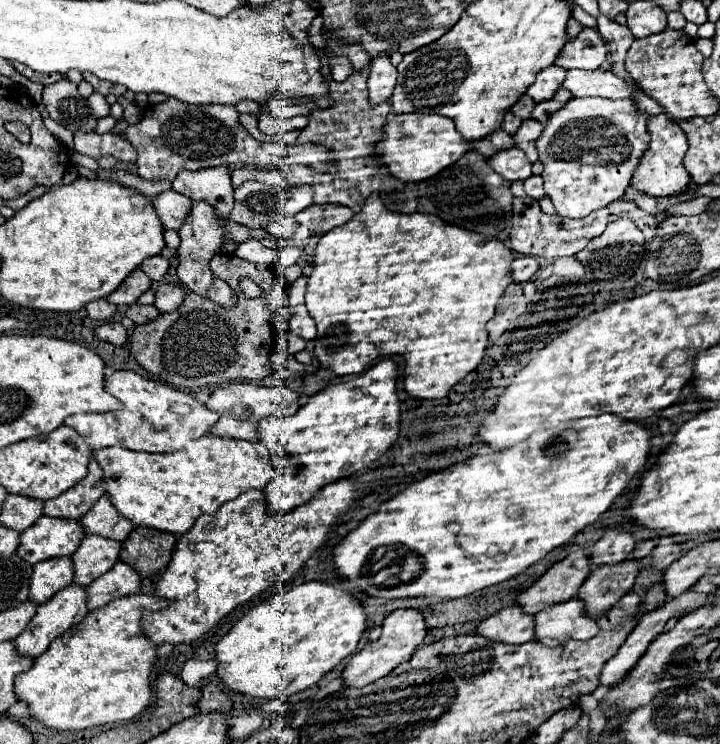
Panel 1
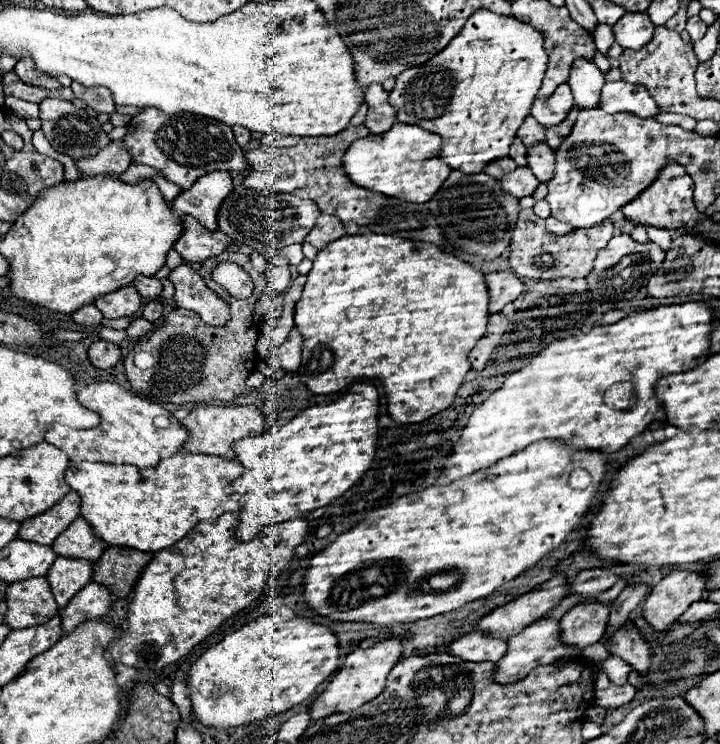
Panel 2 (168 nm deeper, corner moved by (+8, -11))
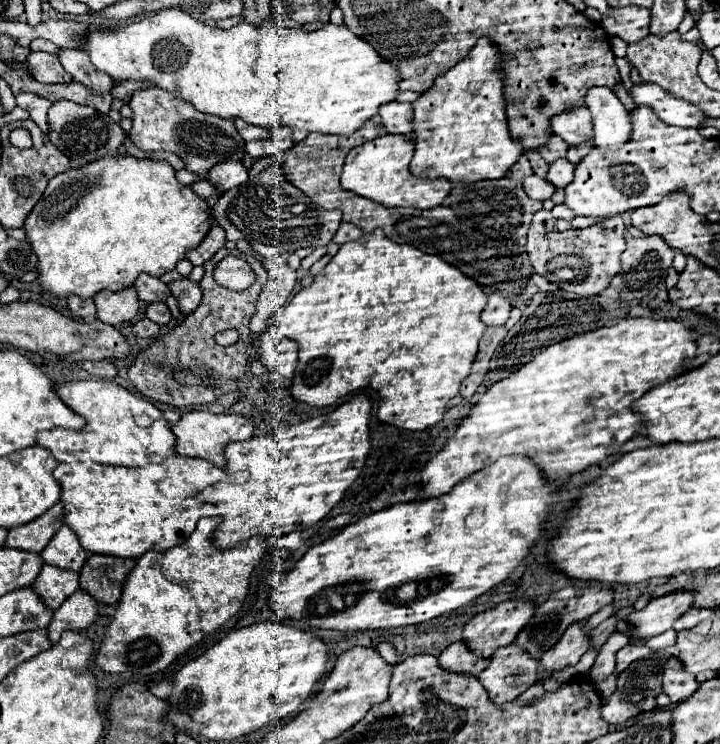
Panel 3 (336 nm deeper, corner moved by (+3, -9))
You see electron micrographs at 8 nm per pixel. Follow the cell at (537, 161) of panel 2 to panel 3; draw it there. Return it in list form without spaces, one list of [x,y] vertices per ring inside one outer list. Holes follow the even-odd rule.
[[[567,159],[553,161],[553,163],[549,165],[547,179],[549,179],[555,187],[565,187],[569,181],[573,181],[573,165],[571,165]]]

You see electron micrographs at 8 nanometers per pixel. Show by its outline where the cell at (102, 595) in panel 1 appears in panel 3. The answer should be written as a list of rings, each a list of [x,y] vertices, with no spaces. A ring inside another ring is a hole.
[[[79,589],[55,611],[53,621],[47,627],[49,639],[57,643],[61,633],[67,629],[87,629],[97,619],[97,607],[97,601],[93,601],[89,593],[81,593]]]

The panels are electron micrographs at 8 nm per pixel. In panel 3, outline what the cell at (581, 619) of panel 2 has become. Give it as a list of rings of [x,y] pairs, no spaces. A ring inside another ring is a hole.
[[[577,621],[577,625],[569,625],[569,629],[563,633],[561,641],[553,645],[553,649],[545,651],[539,665],[539,679],[545,677],[551,671],[563,669],[567,665],[575,665],[581,655],[589,649],[589,631],[585,629],[587,621]]]

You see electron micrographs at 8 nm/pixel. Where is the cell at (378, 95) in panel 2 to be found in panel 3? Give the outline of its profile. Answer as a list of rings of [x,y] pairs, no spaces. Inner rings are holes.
[[[385,103],[379,109],[379,117],[387,129],[387,133],[403,133],[407,137],[413,137],[413,107],[411,103]]]

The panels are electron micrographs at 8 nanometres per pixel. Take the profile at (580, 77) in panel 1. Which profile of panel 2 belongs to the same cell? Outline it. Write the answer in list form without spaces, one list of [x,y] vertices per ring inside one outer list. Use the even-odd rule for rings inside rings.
[[[626,81],[604,85],[600,109],[608,111],[608,113],[632,111],[634,115],[638,115],[642,119],[656,117],[658,113],[662,113],[644,85],[632,85]]]

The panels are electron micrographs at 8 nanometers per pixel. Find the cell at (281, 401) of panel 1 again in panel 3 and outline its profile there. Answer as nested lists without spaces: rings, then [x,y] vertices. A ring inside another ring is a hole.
[[[193,409],[181,415],[181,419],[171,427],[175,437],[177,437],[177,453],[185,457],[201,457],[207,459],[219,467],[225,467],[225,445],[231,441],[245,441],[253,437],[255,425],[249,417],[245,415],[231,415],[231,413],[221,413],[213,415],[203,409]]]

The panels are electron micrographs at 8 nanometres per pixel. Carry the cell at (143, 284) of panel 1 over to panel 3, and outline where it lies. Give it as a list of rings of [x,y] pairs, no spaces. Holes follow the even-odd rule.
[[[127,287],[123,291],[101,291],[93,297],[97,305],[97,319],[109,325],[121,325],[123,321],[131,321],[139,311],[139,297],[135,287]]]

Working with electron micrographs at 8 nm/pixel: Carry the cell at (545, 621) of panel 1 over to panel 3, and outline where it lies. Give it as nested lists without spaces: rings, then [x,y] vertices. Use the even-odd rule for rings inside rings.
[[[517,643],[497,649],[491,657],[491,665],[479,675],[479,681],[489,693],[489,699],[497,705],[513,701],[525,693],[539,673],[539,659],[529,657]]]

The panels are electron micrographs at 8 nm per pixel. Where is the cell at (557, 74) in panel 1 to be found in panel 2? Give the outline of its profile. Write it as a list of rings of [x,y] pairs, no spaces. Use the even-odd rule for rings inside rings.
[[[564,83],[556,89],[552,97],[536,99],[536,103],[532,105],[532,117],[544,127],[554,127],[554,125],[560,125],[568,117],[572,107],[574,107],[572,91]]]

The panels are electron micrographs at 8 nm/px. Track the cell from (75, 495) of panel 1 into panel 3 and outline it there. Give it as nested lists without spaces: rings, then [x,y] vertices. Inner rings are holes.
[[[59,501],[47,513],[37,517],[35,521],[9,529],[5,547],[41,553],[45,549],[45,545],[51,541],[51,537],[57,533],[57,529],[63,525],[63,519],[65,519],[65,513],[63,513],[63,505]]]

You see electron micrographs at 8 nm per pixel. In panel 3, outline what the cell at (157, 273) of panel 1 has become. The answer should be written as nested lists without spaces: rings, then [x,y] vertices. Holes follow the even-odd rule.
[[[141,273],[141,275],[137,277],[135,289],[137,289],[137,293],[139,293],[139,299],[143,299],[143,301],[147,301],[147,303],[165,301],[165,299],[171,295],[169,287],[167,287],[161,279],[151,277],[151,275],[147,275],[147,273]]]

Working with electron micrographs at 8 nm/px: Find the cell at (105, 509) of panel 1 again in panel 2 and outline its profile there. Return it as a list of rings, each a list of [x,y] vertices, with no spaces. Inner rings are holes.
[[[74,519],[60,537],[52,543],[52,549],[60,557],[72,557],[72,559],[86,559],[96,561],[100,557],[100,551],[104,551],[104,543],[100,539],[92,539],[92,527],[84,523],[84,519]]]

